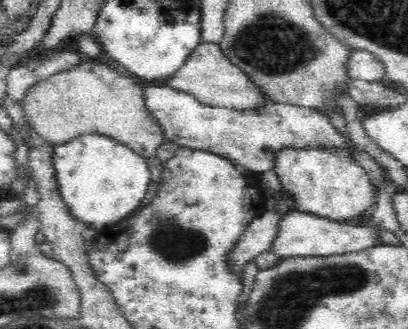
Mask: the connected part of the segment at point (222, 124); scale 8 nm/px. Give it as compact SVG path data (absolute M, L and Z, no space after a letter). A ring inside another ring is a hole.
M158 83L156 87L144 87L144 101L156 124L162 128L165 139L182 147L215 153L233 161L241 171L249 170L257 175L274 169L276 152L283 148L332 146L345 148L342 135L317 109L276 103L267 100L254 109L232 109L200 103L196 97L176 91L173 87Z

